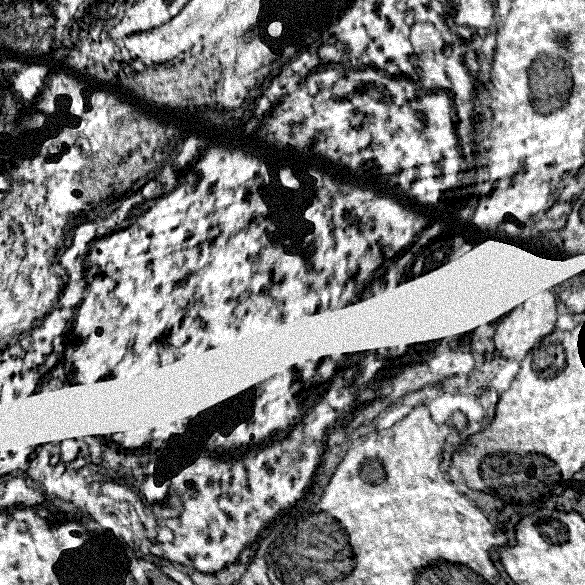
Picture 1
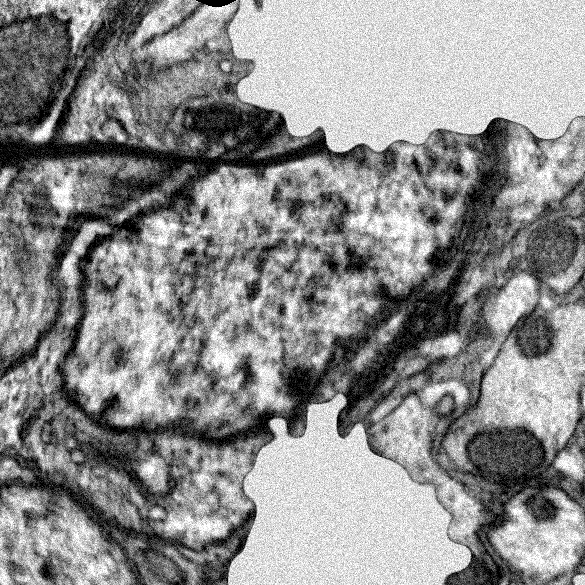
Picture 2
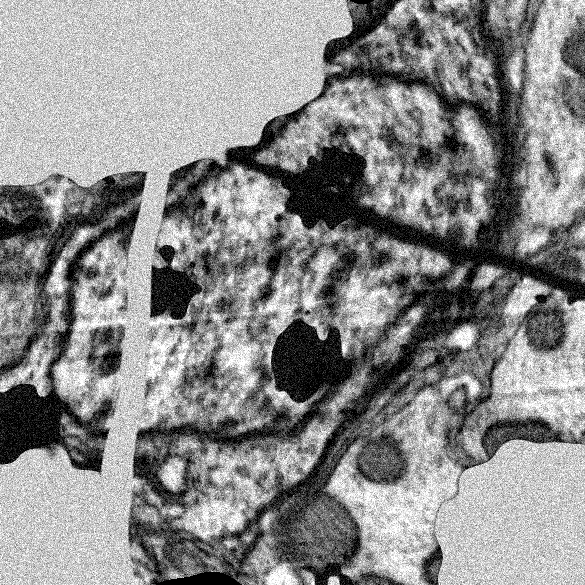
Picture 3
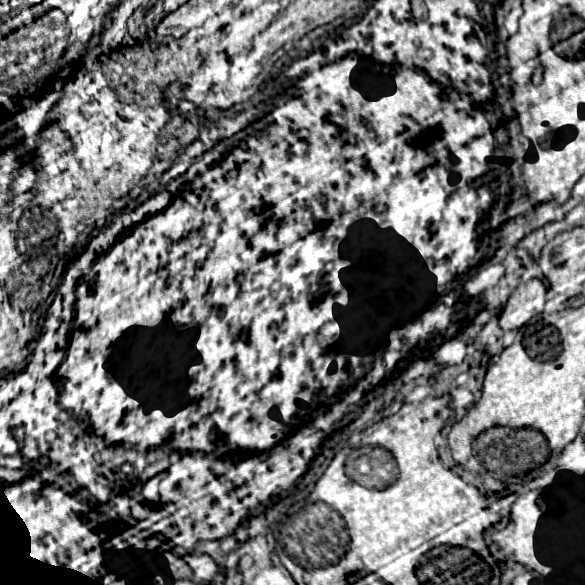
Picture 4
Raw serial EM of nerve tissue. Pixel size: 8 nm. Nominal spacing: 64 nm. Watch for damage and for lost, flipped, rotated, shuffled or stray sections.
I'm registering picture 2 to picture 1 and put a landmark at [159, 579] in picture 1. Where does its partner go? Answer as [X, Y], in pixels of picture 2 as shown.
[151, 558]

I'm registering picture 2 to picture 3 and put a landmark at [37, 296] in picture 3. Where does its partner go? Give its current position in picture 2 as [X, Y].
[46, 290]

